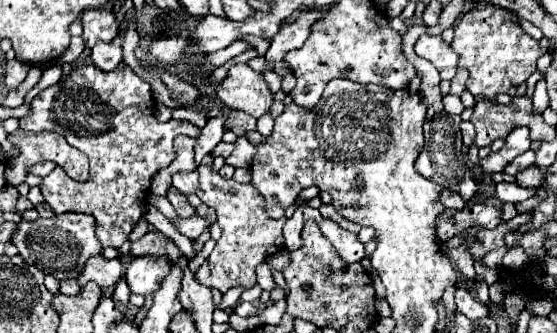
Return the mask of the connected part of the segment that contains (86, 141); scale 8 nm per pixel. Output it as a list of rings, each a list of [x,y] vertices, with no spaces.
[[[121,61],[109,73],[93,65],[77,65],[59,83],[39,93],[39,97],[31,101],[29,115],[19,119],[19,127],[25,131],[55,131],[63,135],[71,147],[87,153],[91,161],[91,177],[87,183],[79,185],[71,181],[67,173],[57,167],[41,179],[39,189],[55,215],[69,211],[93,215],[95,235],[103,247],[119,249],[127,241],[145,211],[151,177],[175,159],[173,139],[177,135],[199,135],[199,129],[189,121],[157,121],[153,107],[151,85]]]

